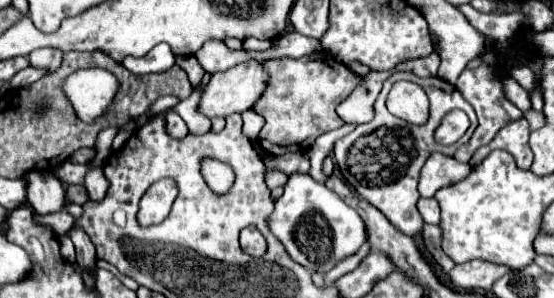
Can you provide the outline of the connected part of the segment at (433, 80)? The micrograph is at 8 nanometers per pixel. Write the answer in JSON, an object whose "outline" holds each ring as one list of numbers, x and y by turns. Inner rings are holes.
{"outline":[[401,71,401,73,393,73,377,101,375,101,375,117,373,121,369,123,363,123,363,125,357,125,355,131,351,131,349,135,341,137,337,143,335,143,335,149,333,149,333,157,335,157,335,163,339,165,343,177,347,179,347,183,365,199,369,201,373,207,377,207,389,221,391,225,395,225,401,233,409,235,409,237,415,237,423,231,423,217,417,209,417,201,419,201,419,191,417,191,417,181,419,181,419,171,423,167,423,163,427,161,427,157,433,153,433,151,441,151,445,155,453,155,463,143,469,141,471,133,475,131,477,127,477,117,475,117,475,111,473,107,461,97,461,93,447,81,439,79,439,77,429,77,429,79,423,79,423,77,415,77,415,73,409,73,409,71],[399,79,407,79,407,81,417,81,423,91,427,93,429,101,431,101,431,115,429,115,429,121,425,125,411,125,399,117,393,117,387,107,385,107,385,97,391,89,391,85],[453,109,461,109,469,115,469,121,471,121,471,127,467,129,467,133,453,145,441,145,435,141,435,129,441,125,443,117,453,111]]}

